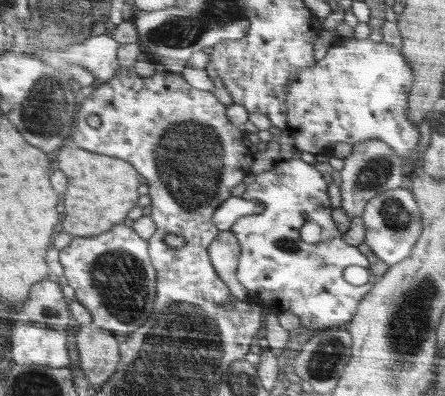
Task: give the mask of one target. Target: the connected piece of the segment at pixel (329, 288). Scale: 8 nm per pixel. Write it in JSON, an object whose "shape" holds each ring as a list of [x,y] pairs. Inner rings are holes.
{"shape":[[[299,159],[281,160],[269,171],[255,175],[253,183],[246,187],[242,195],[246,200],[258,200],[261,210],[257,214],[240,217],[231,227],[243,248],[240,257],[238,280],[246,287],[250,302],[282,314],[290,311],[304,320],[303,327],[309,333],[327,328],[339,327],[339,324],[352,321],[360,302],[373,287],[373,280],[364,286],[354,286],[343,278],[343,269],[349,265],[360,265],[368,269],[367,257],[357,246],[349,245],[344,234],[337,231],[335,221],[331,219],[331,203],[327,195],[327,183],[323,175]],[[306,222],[317,223],[323,229],[323,238],[318,243],[306,243],[301,240],[299,231]]]}

